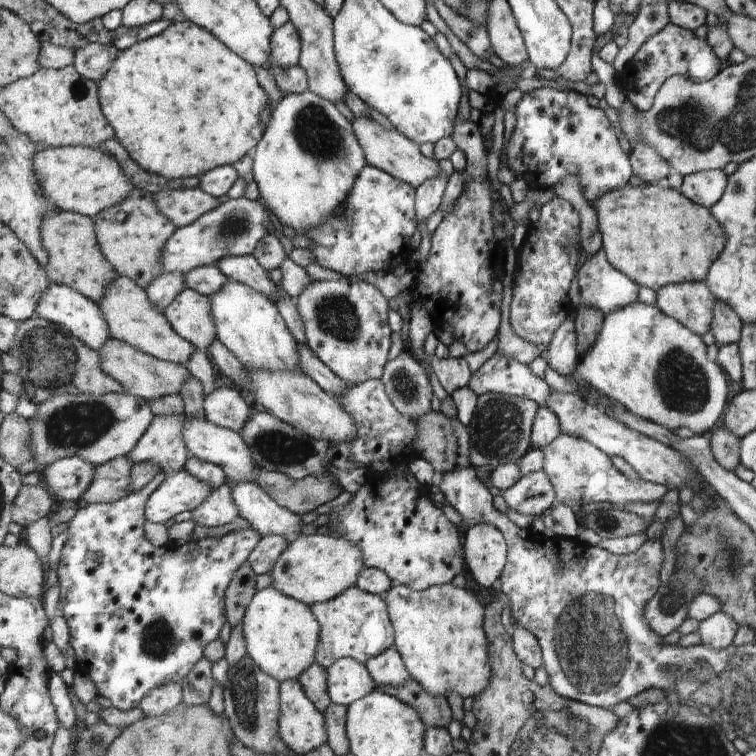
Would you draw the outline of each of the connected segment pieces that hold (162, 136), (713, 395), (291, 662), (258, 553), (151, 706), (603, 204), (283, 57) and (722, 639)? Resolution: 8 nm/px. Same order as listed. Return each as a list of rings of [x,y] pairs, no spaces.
[[[188,20],[179,21],[170,23],[159,35],[140,41],[127,51],[120,53],[109,75],[100,82],[101,103],[104,106],[105,115],[117,130],[117,138],[130,151],[132,160],[135,160],[144,170],[166,179],[200,177],[209,170],[216,169],[217,166],[234,164],[248,150],[257,148],[258,142],[261,141],[260,138],[263,137],[262,134],[265,134],[265,132],[252,132],[260,124],[260,114],[268,108],[266,91],[264,88],[260,88],[261,83],[256,82],[257,74],[254,74],[254,69],[252,64],[246,64],[245,59],[231,51],[217,35],[207,31],[205,27],[199,27],[197,23]]]
[[[636,302],[621,309],[614,309],[604,318],[604,328],[594,346],[582,353],[576,376],[596,387],[600,394],[618,401],[636,416],[648,419],[675,431],[685,426],[695,435],[704,435],[718,422],[724,406],[728,384],[724,368],[707,357],[707,346],[700,335],[694,334],[686,325],[664,314],[657,305],[648,306]]]
[[[270,586],[254,594],[242,621],[247,656],[279,683],[297,679],[314,662],[320,628],[310,607]]]
[[[264,535],[250,553],[248,564],[257,575],[270,573],[287,544],[287,540],[280,535]]]
[[[170,681],[169,684],[157,686],[145,694],[140,710],[149,717],[163,715],[182,702],[180,682]]]
[[[662,183],[636,187],[626,185],[601,196],[592,206],[599,218],[602,249],[608,255],[609,262],[638,286],[653,291],[669,284],[704,281],[713,262],[724,252],[728,241],[724,227],[709,209]]]
[[[290,21],[277,28],[272,36],[271,65],[283,69],[298,65],[302,53],[301,41],[297,28]]]
[[[718,611],[699,624],[697,633],[702,644],[718,650],[733,644],[739,628],[740,625],[729,614]]]

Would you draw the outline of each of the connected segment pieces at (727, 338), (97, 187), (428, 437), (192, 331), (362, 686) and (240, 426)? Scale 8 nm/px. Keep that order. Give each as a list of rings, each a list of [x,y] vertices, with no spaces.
[[[720,299],[713,306],[711,318],[712,336],[718,346],[737,343],[741,340],[741,330],[744,328],[738,311]]]
[[[82,145],[50,147],[35,158],[35,170],[43,191],[64,211],[74,211],[92,218],[123,203],[136,188],[121,162],[102,148]]]
[[[431,411],[424,417],[412,419],[417,428],[415,446],[435,471],[449,473],[472,466],[469,459],[469,430],[457,418],[451,419],[441,412]]]
[[[184,289],[163,310],[170,326],[181,337],[205,351],[217,338],[210,297],[192,289]]]
[[[353,658],[338,659],[327,668],[327,691],[334,704],[352,705],[375,688],[368,668]]]
[[[232,387],[217,388],[206,395],[203,409],[208,422],[239,434],[248,424],[253,411]]]

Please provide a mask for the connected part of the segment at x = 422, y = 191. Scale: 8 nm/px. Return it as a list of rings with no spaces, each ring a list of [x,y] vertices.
[[[441,174],[440,177],[430,179],[420,185],[415,198],[415,221],[417,226],[422,224],[439,209],[444,200],[445,190],[448,188],[449,177]]]

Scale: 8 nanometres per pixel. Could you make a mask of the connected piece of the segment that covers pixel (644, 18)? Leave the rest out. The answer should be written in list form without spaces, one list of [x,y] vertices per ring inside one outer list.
[[[667,2],[641,4],[636,18],[628,27],[628,42],[618,51],[612,63],[616,74],[625,72],[628,69],[628,62],[636,54],[636,51],[670,22]]]

